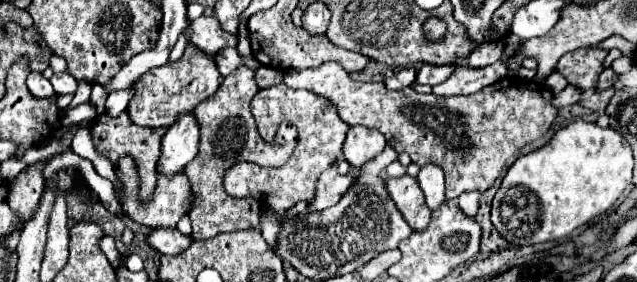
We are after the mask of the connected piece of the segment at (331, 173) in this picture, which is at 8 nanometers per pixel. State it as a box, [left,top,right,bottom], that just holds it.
[309,164,353,212]

